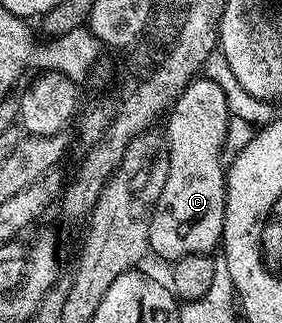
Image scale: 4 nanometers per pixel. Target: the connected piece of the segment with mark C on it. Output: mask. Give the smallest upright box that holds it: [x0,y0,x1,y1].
[148,76,230,263]

